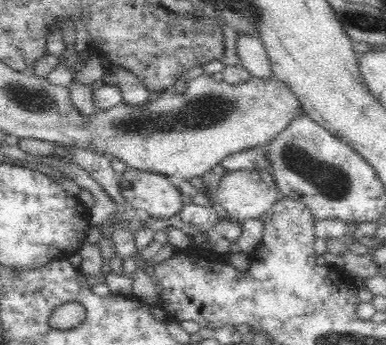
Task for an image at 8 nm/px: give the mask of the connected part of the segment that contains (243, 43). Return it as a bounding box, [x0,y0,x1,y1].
[236,32,272,79]

